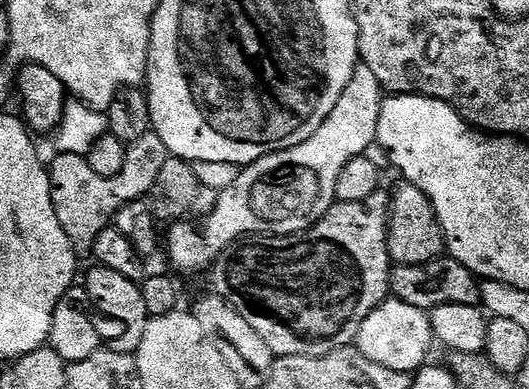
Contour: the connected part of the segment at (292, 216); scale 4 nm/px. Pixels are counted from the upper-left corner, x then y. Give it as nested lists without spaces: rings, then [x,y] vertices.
[[[358,65],[350,77],[350,85],[342,89],[342,97],[338,97],[338,105],[330,109],[330,117],[322,121],[320,128],[308,140],[302,145],[294,145],[274,155],[264,155],[258,161],[247,164],[241,170],[238,181],[234,181],[230,189],[220,192],[216,208],[203,220],[204,232],[201,235],[188,221],[177,221],[167,228],[166,251],[168,247],[168,259],[173,267],[171,270],[181,271],[184,275],[192,275],[195,271],[207,272],[222,251],[245,237],[301,235],[303,231],[309,231],[336,202],[338,176],[342,173],[342,165],[346,165],[346,161],[354,157],[365,154],[369,150],[367,147],[376,143],[381,102],[380,82],[376,80],[374,73],[370,73],[368,67]]]

